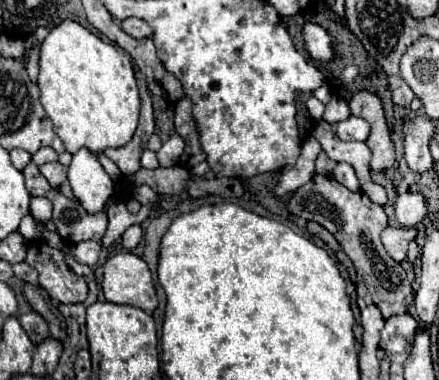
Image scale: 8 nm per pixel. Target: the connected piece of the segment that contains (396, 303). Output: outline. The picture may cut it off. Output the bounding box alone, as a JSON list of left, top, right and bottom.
[289,174,413,320]

